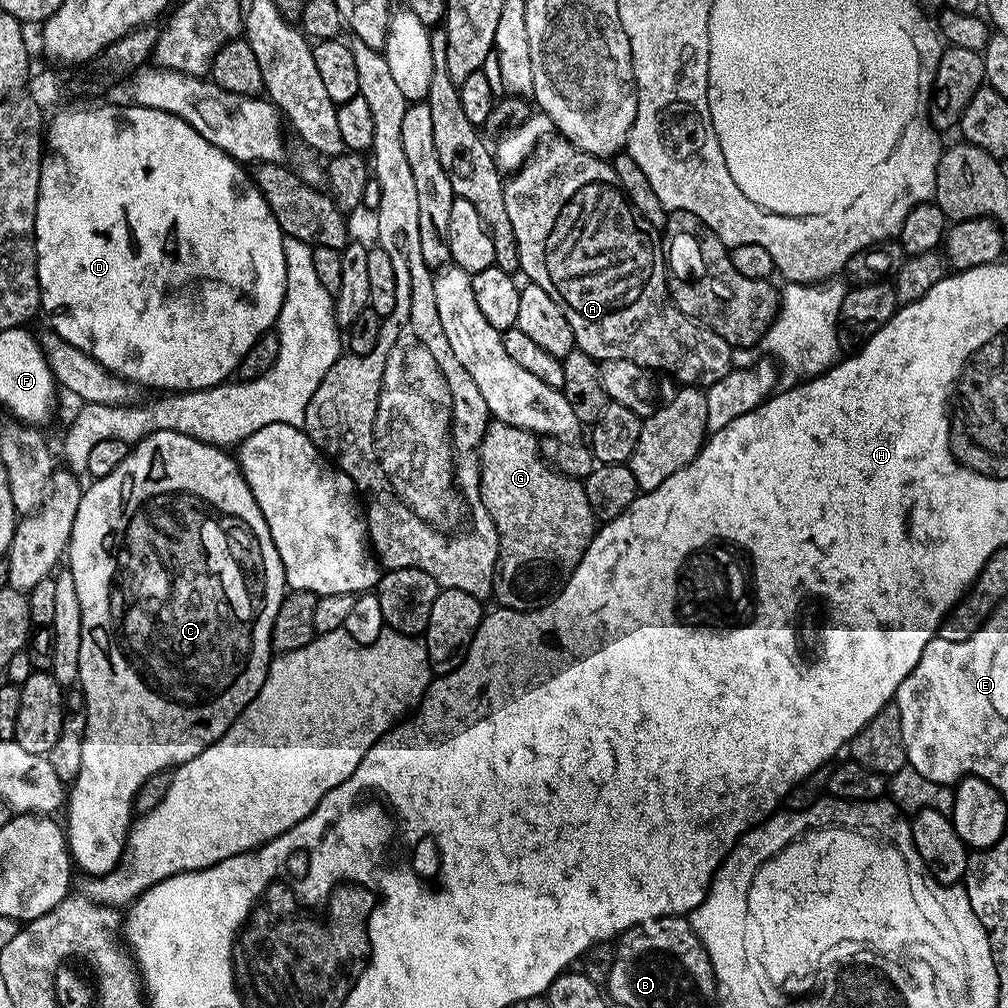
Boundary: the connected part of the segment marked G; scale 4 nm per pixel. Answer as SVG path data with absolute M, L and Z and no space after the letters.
M493 419L481 440L479 455L481 498L497 528L500 543L492 596L499 607L531 612L533 608L549 604L564 589L596 535L598 521L590 510L583 483L555 472L544 461L535 432Z

